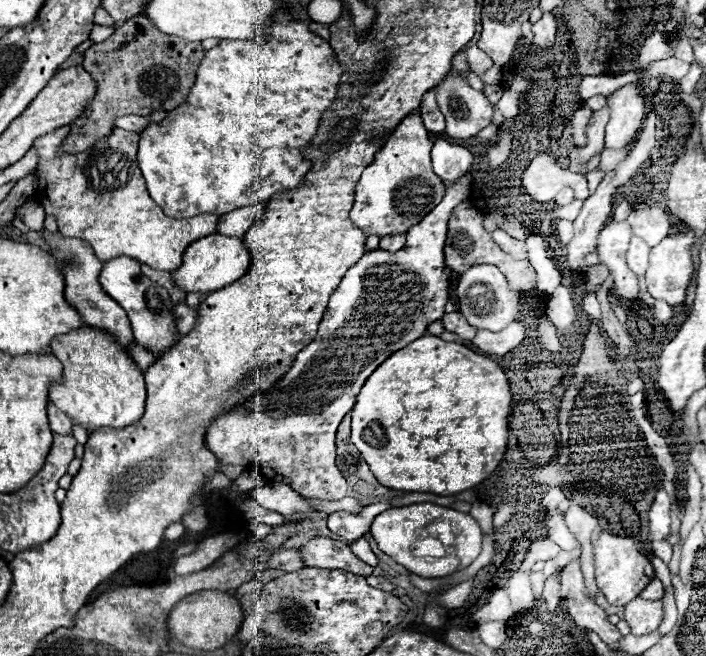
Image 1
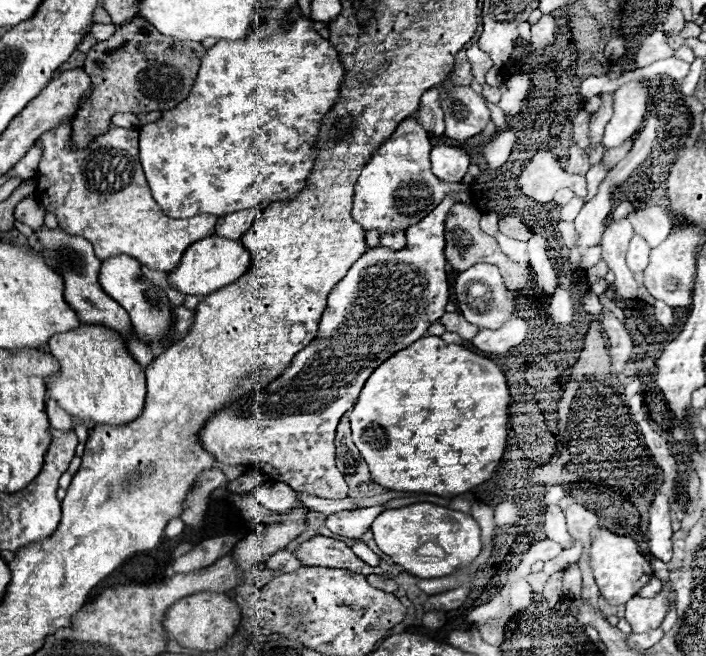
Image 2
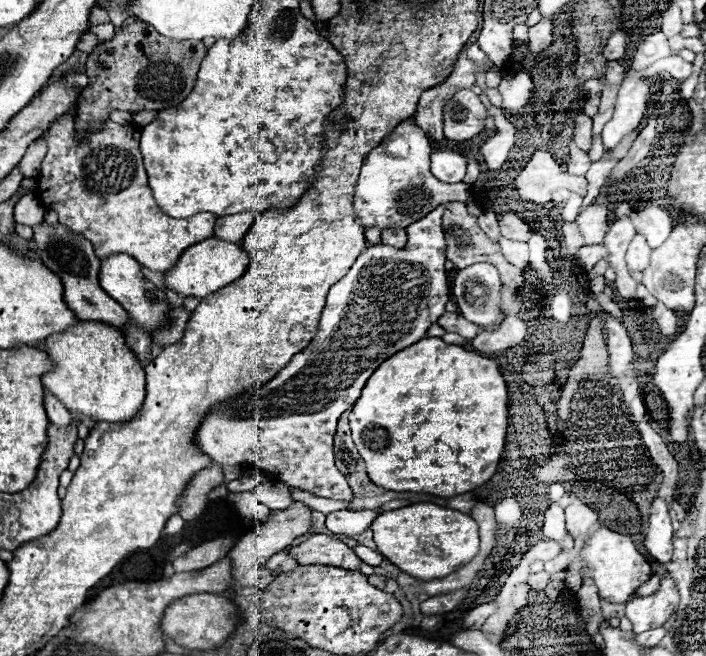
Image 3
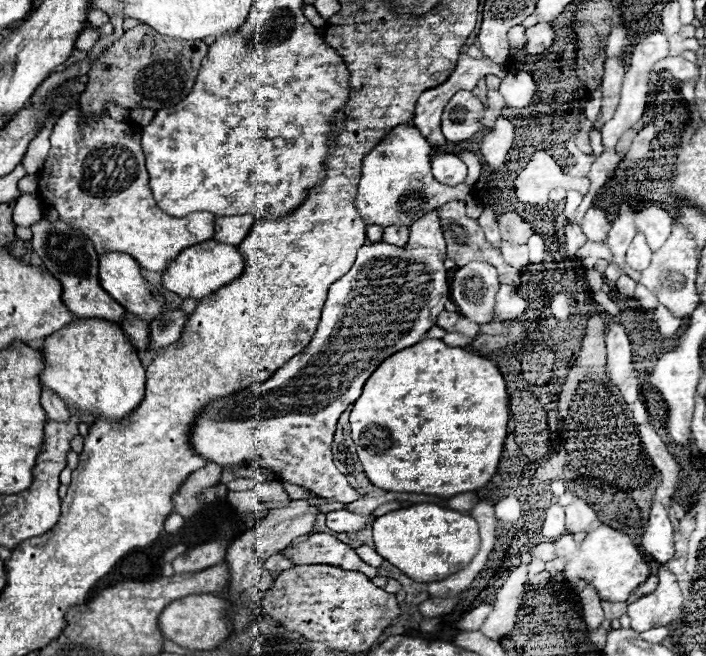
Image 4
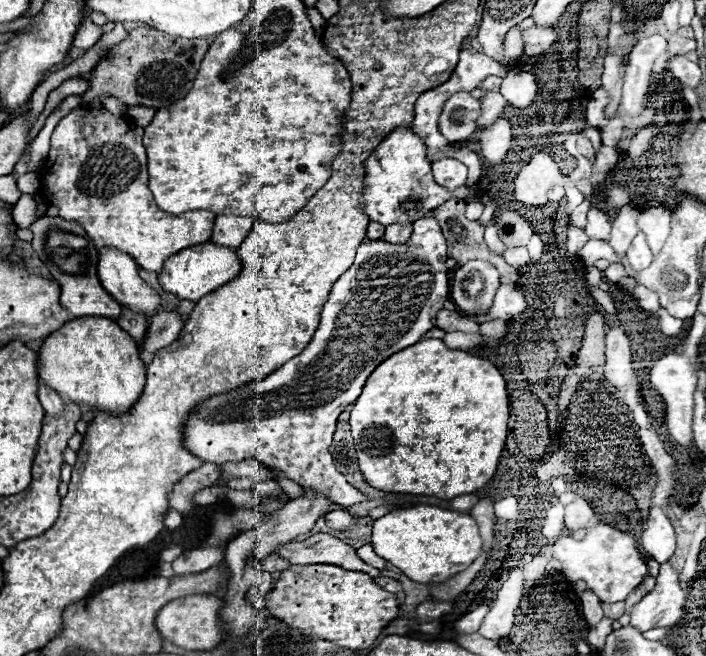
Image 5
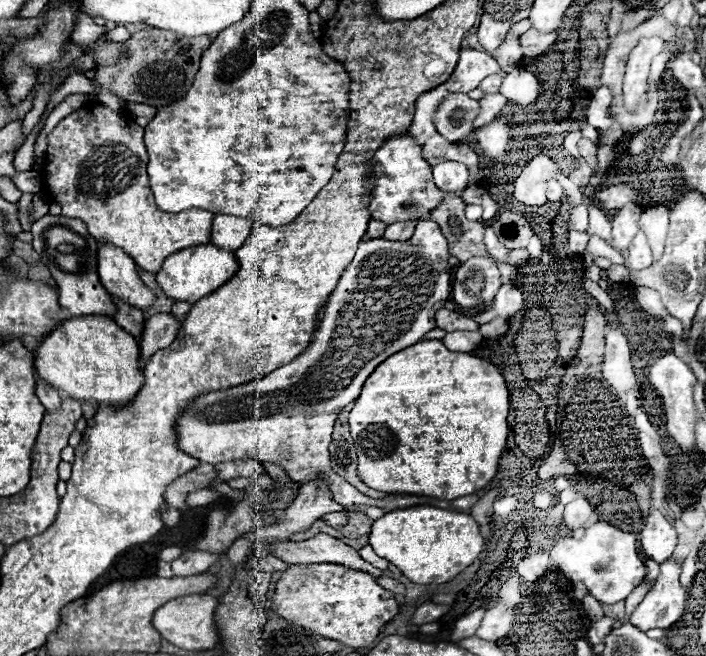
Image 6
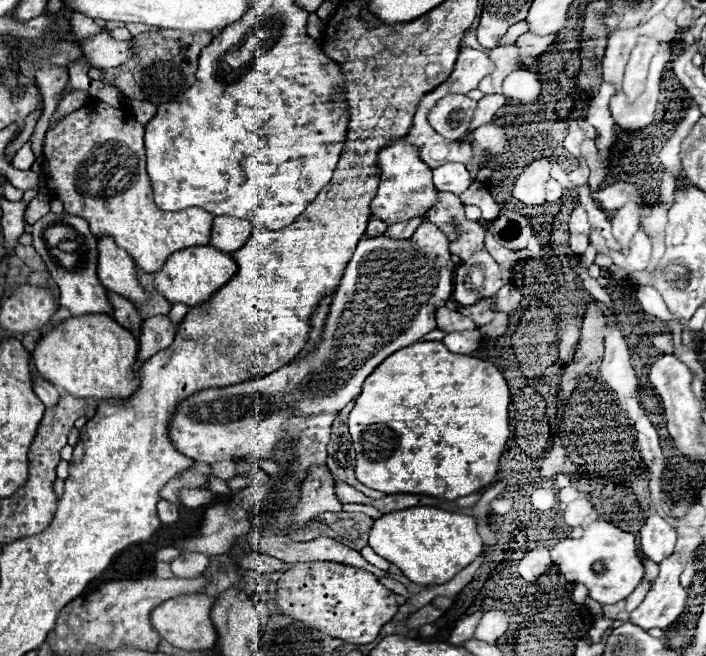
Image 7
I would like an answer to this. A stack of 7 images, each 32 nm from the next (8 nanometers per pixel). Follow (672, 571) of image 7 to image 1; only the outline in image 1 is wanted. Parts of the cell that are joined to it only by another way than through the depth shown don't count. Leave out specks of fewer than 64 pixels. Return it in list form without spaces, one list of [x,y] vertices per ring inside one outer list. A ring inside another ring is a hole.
[[[634,598],[632,602],[626,604],[624,618],[632,628],[632,634],[636,634],[636,636],[654,632],[664,618],[664,602],[662,602],[662,598],[658,598],[658,600]]]

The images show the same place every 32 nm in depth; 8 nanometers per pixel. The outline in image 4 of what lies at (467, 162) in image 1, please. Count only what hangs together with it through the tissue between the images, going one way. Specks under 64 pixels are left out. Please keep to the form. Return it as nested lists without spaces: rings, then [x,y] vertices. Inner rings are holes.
[[[440,154],[432,158],[432,174],[438,182],[446,186],[456,186],[462,184],[466,178],[466,164],[452,154]]]

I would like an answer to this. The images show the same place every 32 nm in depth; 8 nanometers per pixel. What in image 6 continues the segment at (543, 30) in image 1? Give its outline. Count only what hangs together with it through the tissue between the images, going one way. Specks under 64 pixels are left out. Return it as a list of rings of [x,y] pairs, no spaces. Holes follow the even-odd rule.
[[[536,30],[524,32],[524,34],[520,36],[520,46],[523,56],[522,64],[524,65],[530,59],[544,54],[554,40],[556,40],[556,32],[550,32],[550,34],[540,34],[540,32],[536,32]]]

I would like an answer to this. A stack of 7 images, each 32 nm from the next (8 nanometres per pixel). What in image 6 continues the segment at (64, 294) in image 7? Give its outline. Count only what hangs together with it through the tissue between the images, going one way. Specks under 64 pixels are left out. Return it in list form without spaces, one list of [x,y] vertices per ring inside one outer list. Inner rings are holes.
[[[46,214],[44,218],[32,224],[34,236],[34,250],[40,254],[42,262],[52,272],[52,278],[60,290],[60,306],[70,310],[72,316],[86,316],[86,314],[106,314],[114,316],[116,306],[110,300],[110,294],[100,284],[96,274],[98,264],[98,244],[86,230],[86,224],[76,218],[66,218],[62,214]]]

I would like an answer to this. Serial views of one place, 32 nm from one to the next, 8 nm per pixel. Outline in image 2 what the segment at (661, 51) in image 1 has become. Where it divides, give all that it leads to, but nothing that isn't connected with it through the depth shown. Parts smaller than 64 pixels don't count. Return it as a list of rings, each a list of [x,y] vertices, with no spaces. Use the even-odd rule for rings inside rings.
[[[654,32],[638,48],[638,52],[636,52],[636,68],[644,68],[644,66],[648,66],[648,64],[652,64],[652,62],[656,62],[660,58],[668,58],[668,56],[672,56],[672,50],[670,50],[670,46],[666,42],[666,36],[662,32]]]

